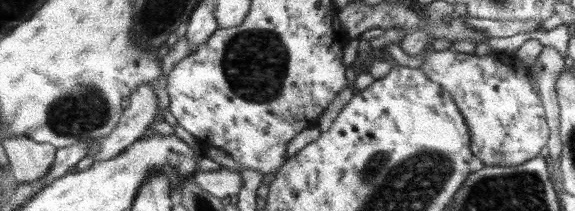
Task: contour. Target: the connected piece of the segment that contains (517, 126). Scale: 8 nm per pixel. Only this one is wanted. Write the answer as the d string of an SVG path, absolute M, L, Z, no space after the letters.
M431 40L427 43L424 54L424 62L420 69L428 76L428 79L439 83L459 107L460 113L466 120L472 153L485 165L520 165L524 161L534 159L547 145L549 140L549 125L545 118L545 109L538 93L534 92L530 83L530 71L519 63L512 55L491 53L484 56L476 56L474 53L457 53L452 49L434 51L429 50Z

